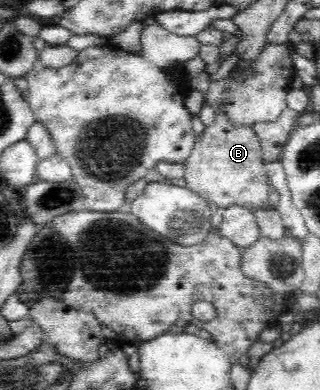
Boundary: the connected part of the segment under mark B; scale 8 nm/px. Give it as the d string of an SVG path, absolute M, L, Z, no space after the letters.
M223 110L215 111L213 124L204 128L201 140L195 141L192 155L182 164L185 188L214 203L220 211L232 204L253 211L270 207L270 180L265 172L260 140L252 126L232 124Z

